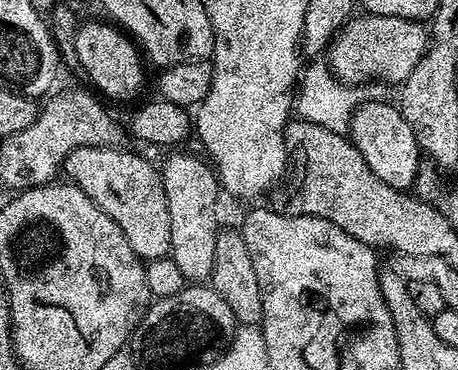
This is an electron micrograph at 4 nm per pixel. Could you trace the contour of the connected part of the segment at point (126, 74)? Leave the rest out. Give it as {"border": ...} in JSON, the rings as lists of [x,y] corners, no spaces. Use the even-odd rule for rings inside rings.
{"border":[[[81,22],[76,34],[78,61],[82,61],[86,79],[93,83],[91,86],[101,96],[109,95],[112,99],[132,99],[144,87],[144,67],[140,64],[142,55],[137,44],[119,26],[108,23]]]}

